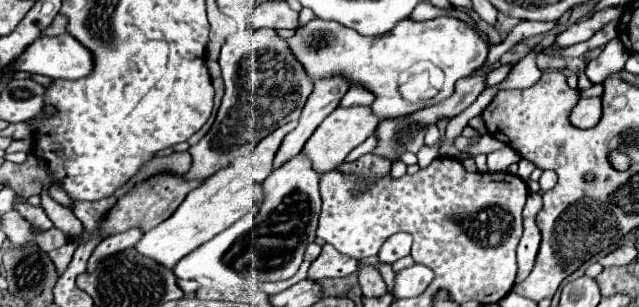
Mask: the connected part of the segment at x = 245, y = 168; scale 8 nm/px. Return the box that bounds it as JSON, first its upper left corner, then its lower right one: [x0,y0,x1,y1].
[136,121,297,268]

